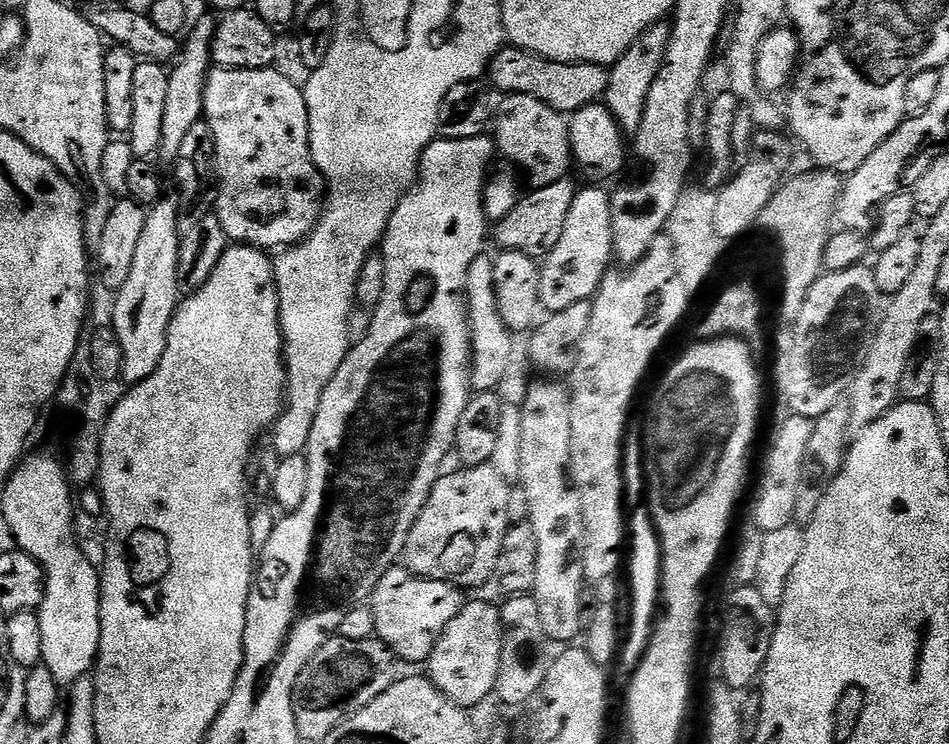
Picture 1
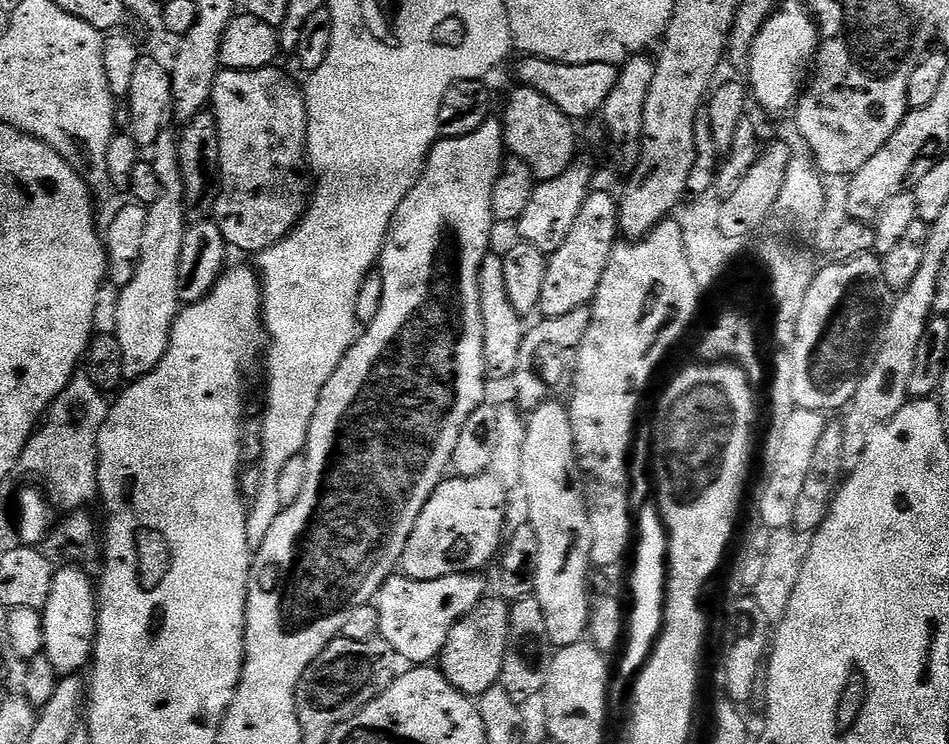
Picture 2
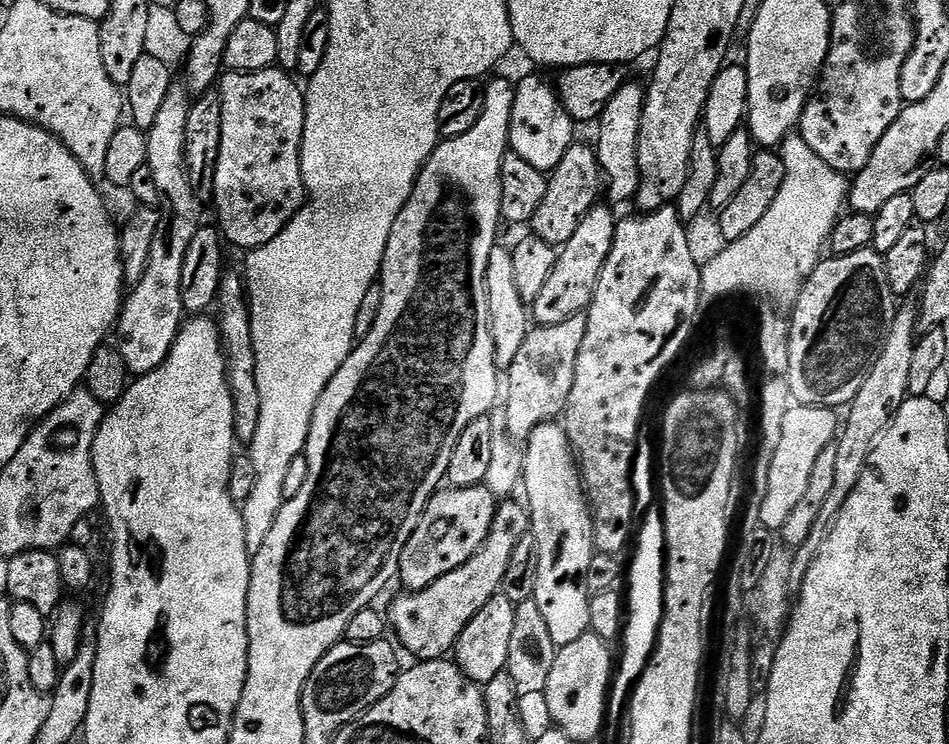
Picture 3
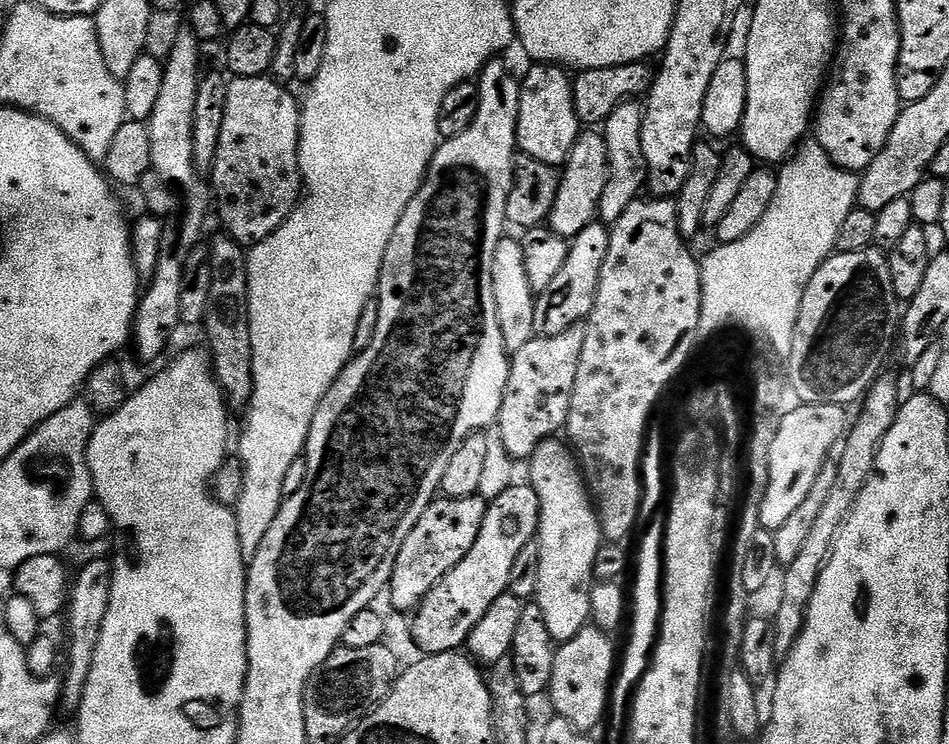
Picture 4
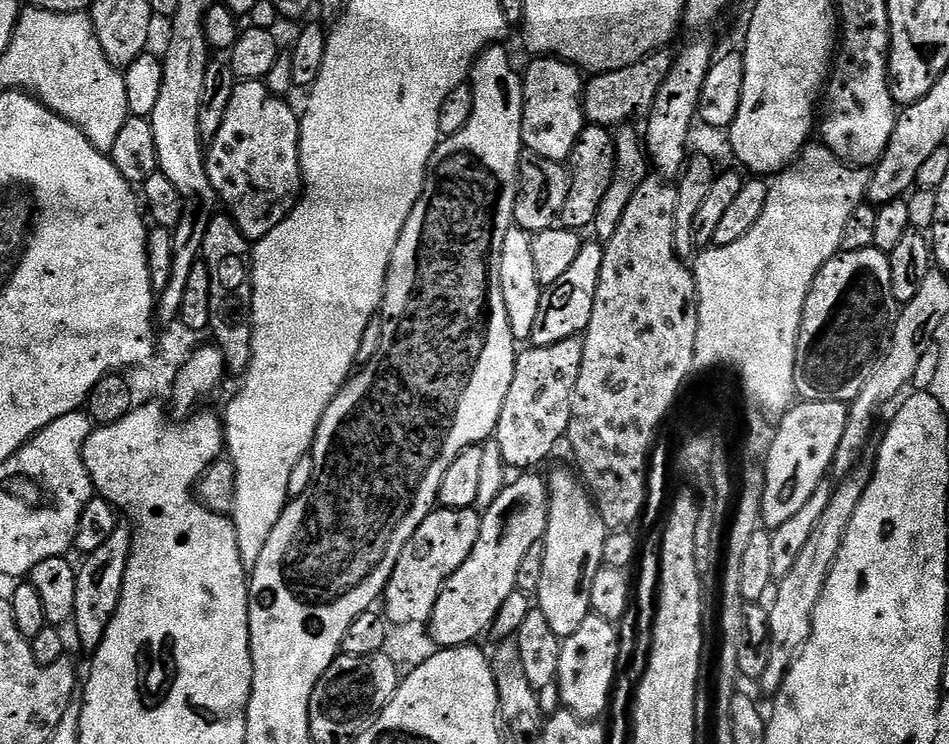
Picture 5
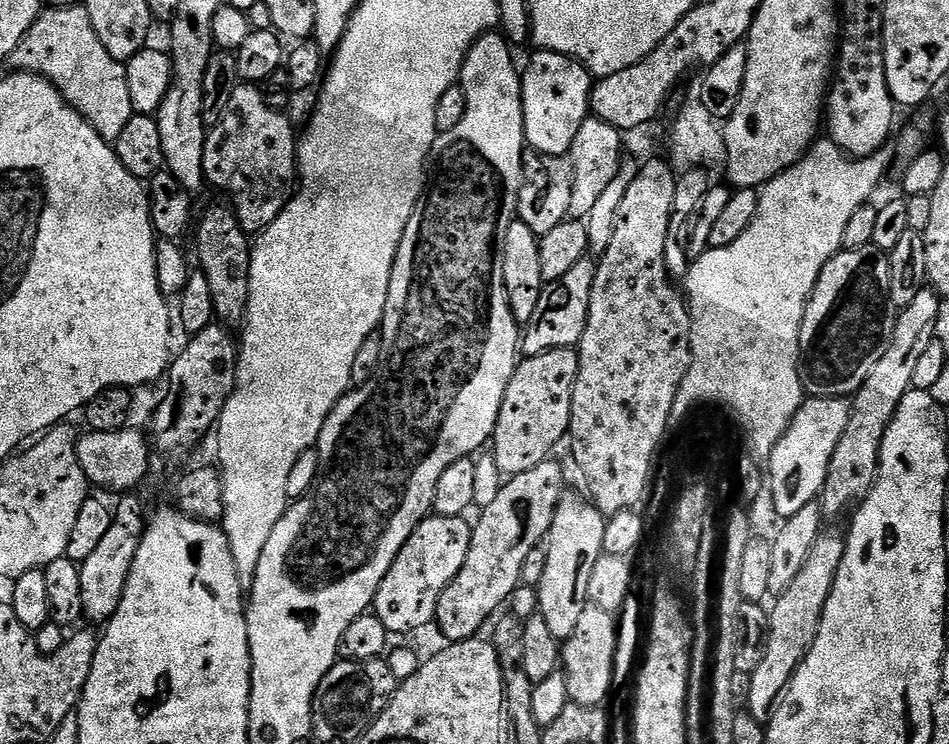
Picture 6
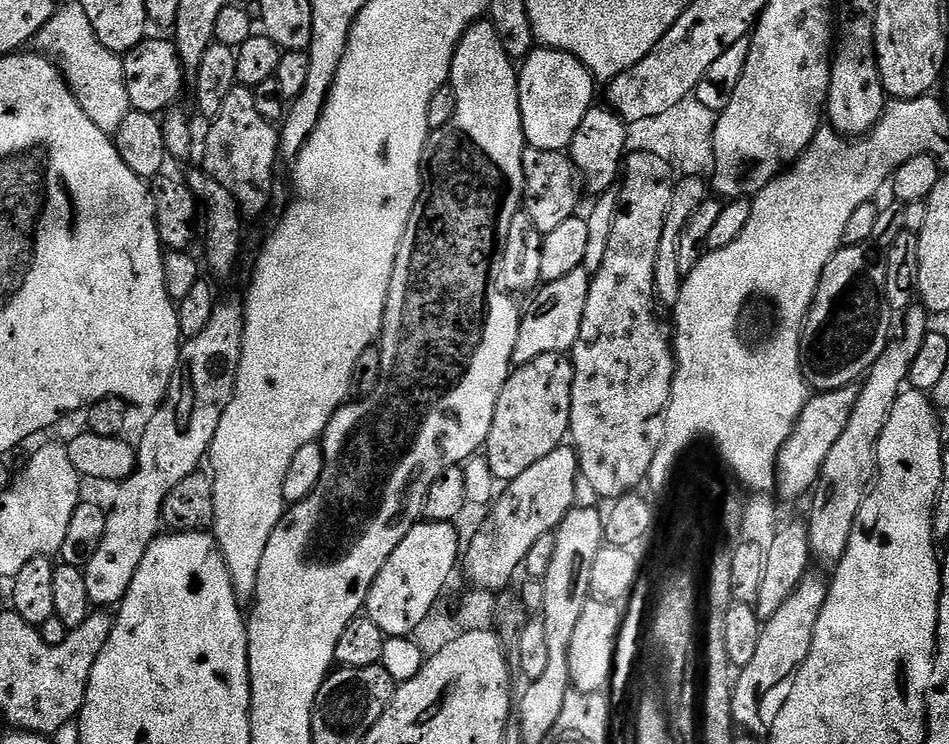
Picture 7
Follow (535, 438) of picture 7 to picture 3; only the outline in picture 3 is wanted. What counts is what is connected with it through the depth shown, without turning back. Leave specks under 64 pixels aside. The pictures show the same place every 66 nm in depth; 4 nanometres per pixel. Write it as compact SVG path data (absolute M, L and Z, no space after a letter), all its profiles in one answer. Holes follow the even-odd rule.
M579 312L574 318L566 318L566 322L554 326L533 327L526 342L522 342L514 362L506 369L508 401L504 404L502 424L513 441L527 441L538 426L555 421L563 413L570 398L570 386L574 386L574 370L578 366L582 338L586 338L587 321L587 315Z

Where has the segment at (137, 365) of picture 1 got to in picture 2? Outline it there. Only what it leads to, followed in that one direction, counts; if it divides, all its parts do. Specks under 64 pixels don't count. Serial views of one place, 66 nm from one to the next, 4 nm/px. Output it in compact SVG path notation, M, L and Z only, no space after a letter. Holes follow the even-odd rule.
M165 130L150 149L150 163L158 174L160 197L148 208L146 234L142 238L142 254L136 263L130 286L119 289L116 300L116 329L114 335L122 346L122 370L125 381L141 380L162 358L168 349L176 314L182 305L178 298L178 258L182 254L182 238L186 227L184 183L180 173L178 140Z

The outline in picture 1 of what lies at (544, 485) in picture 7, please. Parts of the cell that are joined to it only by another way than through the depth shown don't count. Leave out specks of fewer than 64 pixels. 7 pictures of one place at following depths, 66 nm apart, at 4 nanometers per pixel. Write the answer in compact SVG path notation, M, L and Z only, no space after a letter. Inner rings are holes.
M394 566L386 570L370 597L376 636L401 661L409 660L412 664L420 665L427 661L442 630L446 630L446 626L458 618L465 603L465 593L455 584L416 576L406 566Z

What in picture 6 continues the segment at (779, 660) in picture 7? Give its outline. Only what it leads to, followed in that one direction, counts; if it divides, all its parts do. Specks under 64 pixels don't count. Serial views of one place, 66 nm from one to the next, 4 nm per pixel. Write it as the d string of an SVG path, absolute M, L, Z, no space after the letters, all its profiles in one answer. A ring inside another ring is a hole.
M825 531L817 537L794 582L790 582L788 589L775 597L776 605L772 608L772 617L766 620L762 662L758 662L756 669L747 677L747 711L751 715L757 718L769 715L770 709L779 700L784 687L795 674L796 667L804 661L804 655L814 642L816 631L820 629L820 619L830 598L830 590L834 586L834 578L843 557L844 540L832 532Z

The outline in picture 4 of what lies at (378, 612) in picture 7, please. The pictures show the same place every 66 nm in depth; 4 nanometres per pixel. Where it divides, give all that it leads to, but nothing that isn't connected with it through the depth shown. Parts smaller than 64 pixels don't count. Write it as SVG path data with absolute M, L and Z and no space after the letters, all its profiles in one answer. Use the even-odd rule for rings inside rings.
M479 494L457 500L437 498L432 501L422 518L418 518L414 530L406 534L406 542L402 542L402 550L398 550L398 562L394 562L390 585L393 588L392 607L397 612L408 614L415 610L434 585L466 558L484 526L485 507L486 501Z

